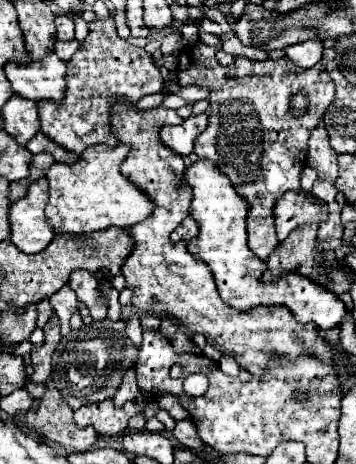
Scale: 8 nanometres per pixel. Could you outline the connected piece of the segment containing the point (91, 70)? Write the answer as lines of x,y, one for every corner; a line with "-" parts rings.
112,18
90,22
90,34
86,36
84,42
80,42
78,52
68,62
66,82
68,82
66,98
60,104
56,104
56,102
38,102
38,114
40,114
40,122
42,122
42,132
48,138
52,138
56,144
60,144
66,150
72,150
76,154
82,154
88,146
94,146
94,144
118,144
118,140
112,134
112,124
110,124
110,114
108,114
110,106
118,98
140,100
146,94
156,94
164,84
162,76
160,76
160,70
154,64
152,56
144,48
136,48
136,46
128,44
126,40
122,40
116,34
116,26
114,26

